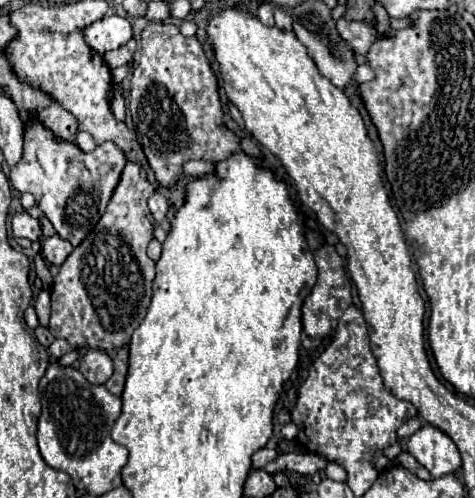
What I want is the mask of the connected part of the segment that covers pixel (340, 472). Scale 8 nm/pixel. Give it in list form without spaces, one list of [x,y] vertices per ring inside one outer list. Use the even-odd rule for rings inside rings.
[[[328,462],[325,468],[326,477],[338,482],[346,482],[347,473],[344,468],[334,462]]]

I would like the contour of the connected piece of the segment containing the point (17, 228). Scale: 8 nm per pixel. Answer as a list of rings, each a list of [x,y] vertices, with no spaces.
[[[27,212],[15,214],[11,220],[11,228],[13,228],[15,236],[23,236],[23,238],[29,238],[33,242],[41,240],[41,224],[39,224],[39,220],[31,218]]]

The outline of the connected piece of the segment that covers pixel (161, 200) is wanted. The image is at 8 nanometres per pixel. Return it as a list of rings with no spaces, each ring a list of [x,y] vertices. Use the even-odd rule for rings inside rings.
[[[155,192],[151,198],[149,198],[149,208],[153,212],[153,218],[157,222],[163,222],[165,216],[167,216],[167,210],[169,210],[169,204],[165,200],[165,196],[161,196],[159,192]]]

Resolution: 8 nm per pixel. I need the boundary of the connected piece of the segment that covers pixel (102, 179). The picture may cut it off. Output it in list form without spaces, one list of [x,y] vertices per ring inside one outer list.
[[[33,118],[23,130],[23,156],[11,168],[9,182],[19,192],[31,192],[57,234],[73,246],[79,246],[91,226],[99,222],[99,208],[107,208],[125,164],[125,152],[115,142],[103,142],[93,152],[83,152],[75,142],[57,138],[49,128]]]

